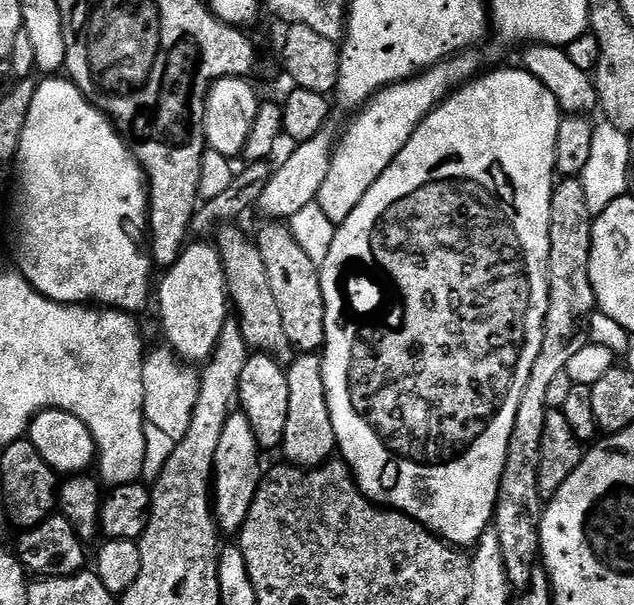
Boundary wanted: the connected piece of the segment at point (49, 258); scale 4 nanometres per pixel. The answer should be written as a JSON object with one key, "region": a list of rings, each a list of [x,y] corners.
{"region":[[[47,76],[42,79],[35,88],[35,95],[33,96],[33,104],[29,106],[29,116],[25,120],[25,132],[21,132],[21,144],[19,145],[19,157],[17,159],[17,167],[19,166],[19,266],[17,266],[18,273],[22,274],[27,279],[27,283],[37,292],[41,292],[47,298],[51,298],[55,302],[62,302],[64,304],[98,304],[103,308],[114,308],[124,312],[136,312],[147,302],[147,297],[152,297],[153,282],[151,286],[151,270],[153,271],[153,259],[146,249],[139,247],[137,239],[131,235],[131,230],[127,226],[144,225],[145,219],[149,214],[149,195],[147,192],[147,179],[143,177],[143,169],[139,166],[139,161],[135,159],[132,147],[125,143],[124,135],[120,134],[114,126],[111,125],[111,119],[106,114],[102,114],[92,102],[87,99],[79,89],[75,87],[75,83],[63,76]]]}

